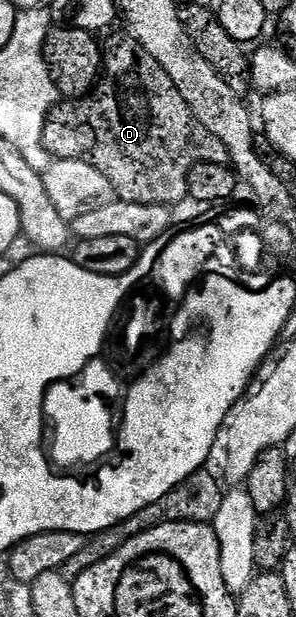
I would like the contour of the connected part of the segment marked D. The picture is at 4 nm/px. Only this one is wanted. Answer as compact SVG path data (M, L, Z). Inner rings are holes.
M132 36L118 39L109 50L107 47L103 51L100 81L96 83L92 93L87 94L84 98L61 101L53 107L46 119L43 144L49 154L55 159L80 158L82 161L93 165L94 168L102 172L102 175L106 176L106 179L110 180L110 184L113 185L114 192L119 201L154 204L155 206L175 207L177 205L176 202L185 201L188 192L188 173L190 172L190 168L194 168L196 162L209 162L210 164L222 164L223 166L229 165L227 148L225 144L222 144L222 140L218 140L218 137L211 135L198 122L194 116L194 112L187 106L181 93L175 88L174 81L163 70L162 65L158 64L158 61L154 60L154 56L150 56L150 53L146 52L146 48Z

